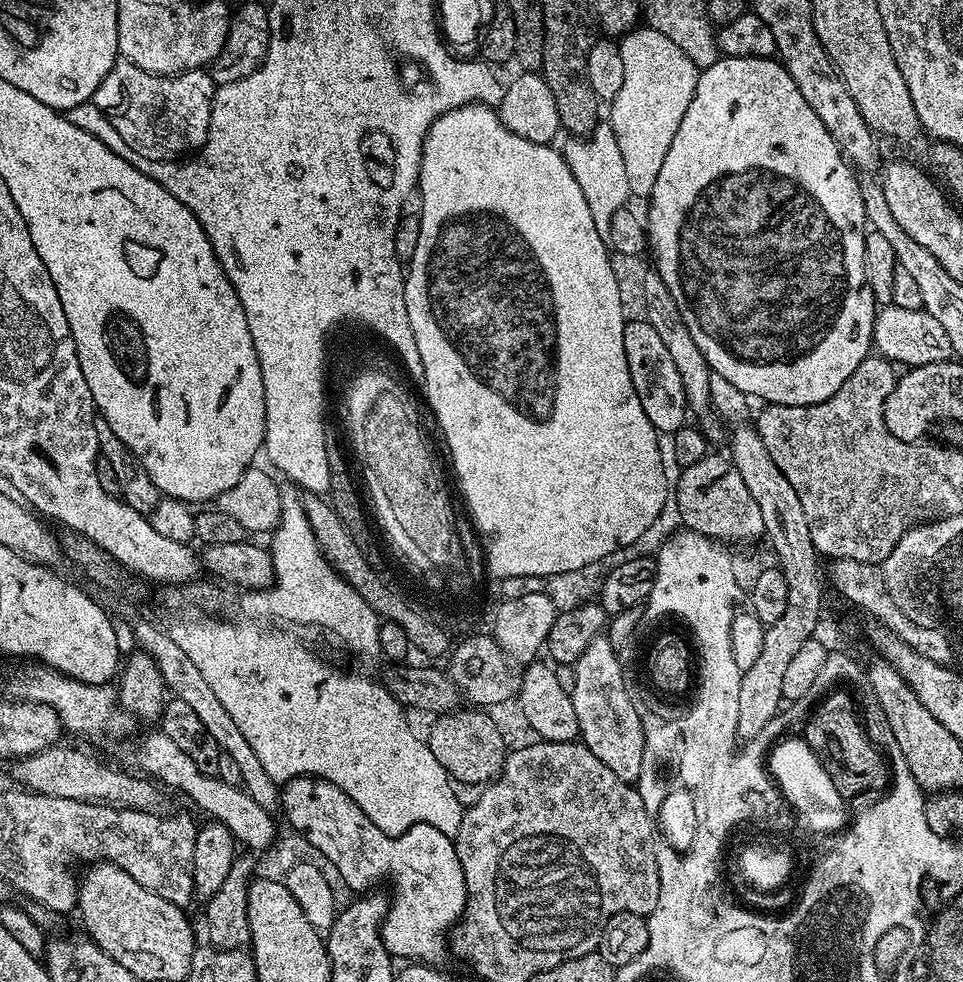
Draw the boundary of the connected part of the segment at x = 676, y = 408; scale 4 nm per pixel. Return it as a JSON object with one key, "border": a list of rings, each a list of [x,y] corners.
{"border":[[[645,319],[627,321],[624,325],[624,349],[634,390],[638,390],[638,402],[642,402],[642,410],[646,410],[646,418],[650,418],[657,433],[671,434],[685,427],[684,415],[687,417],[690,409],[682,390],[682,377],[670,359],[666,342],[662,342],[654,326],[650,326],[650,322]]]}

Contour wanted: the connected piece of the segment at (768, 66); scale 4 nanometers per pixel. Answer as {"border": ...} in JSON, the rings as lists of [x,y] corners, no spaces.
{"border":[[[721,55],[720,59],[714,62],[714,66],[700,72],[694,90],[694,98],[690,98],[690,107],[686,109],[686,115],[682,118],[682,126],[678,126],[678,134],[674,134],[674,142],[670,142],[670,150],[662,162],[662,170],[658,170],[658,182],[654,182],[650,203],[652,205],[648,208],[648,216],[646,214],[647,247],[650,249],[650,254],[652,252],[653,258],[656,259],[654,271],[660,275],[662,282],[666,282],[666,290],[670,290],[674,302],[678,302],[682,322],[686,322],[686,327],[690,329],[690,335],[694,337],[694,343],[697,344],[698,350],[702,350],[702,358],[706,358],[708,367],[713,372],[722,374],[722,378],[726,378],[733,386],[738,386],[738,390],[742,390],[748,397],[756,399],[757,396],[760,402],[785,404],[786,406],[806,406],[807,404],[826,402],[826,398],[830,398],[830,394],[834,394],[834,390],[838,390],[838,386],[842,386],[842,382],[846,382],[846,378],[850,378],[850,374],[854,374],[854,370],[858,370],[858,366],[873,351],[872,331],[878,305],[866,282],[866,262],[864,261],[866,221],[857,173],[854,171],[853,165],[844,159],[844,153],[834,142],[834,138],[830,138],[830,130],[826,130],[822,118],[818,118],[818,114],[814,114],[814,110],[810,110],[810,102],[806,102],[806,98],[802,98],[802,90],[798,90],[798,86],[794,86],[794,78],[790,78],[790,74],[784,69],[784,65],[780,63],[779,59],[766,56]]]}

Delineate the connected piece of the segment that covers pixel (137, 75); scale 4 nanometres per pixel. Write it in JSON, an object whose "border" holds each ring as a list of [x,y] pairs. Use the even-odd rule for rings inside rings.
{"border":[[[117,59],[116,65],[98,86],[94,102],[104,117],[122,134],[126,146],[142,158],[175,160],[195,153],[208,141],[212,99],[217,85],[207,71],[182,72],[178,76],[159,76]]]}

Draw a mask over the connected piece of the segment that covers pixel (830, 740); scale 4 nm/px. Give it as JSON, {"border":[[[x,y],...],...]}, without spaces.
{"border":[[[829,691],[812,708],[802,736],[819,757],[836,790],[846,800],[852,800],[852,797],[868,790],[876,792],[883,789],[889,783],[890,770],[883,753],[864,733],[857,701],[838,691]]]}

